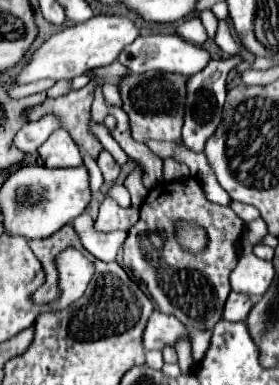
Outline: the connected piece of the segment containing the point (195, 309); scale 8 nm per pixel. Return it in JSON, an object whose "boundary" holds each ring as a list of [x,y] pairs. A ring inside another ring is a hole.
{"boundary":[[[194,177],[176,181],[176,183],[158,183],[150,189],[148,197],[142,203],[138,223],[128,231],[128,237],[124,243],[124,269],[134,277],[136,283],[140,283],[150,293],[152,301],[158,305],[158,309],[162,313],[174,315],[190,329],[202,329],[202,331],[208,329],[210,331],[214,327],[214,323],[218,323],[222,319],[222,309],[224,309],[226,297],[230,293],[228,275],[238,263],[236,245],[242,237],[242,231],[244,231],[244,221],[228,207],[208,201],[200,181],[196,181]],[[178,219],[194,221],[208,231],[208,245],[204,251],[192,255],[176,243],[174,221],[178,221]]]}

